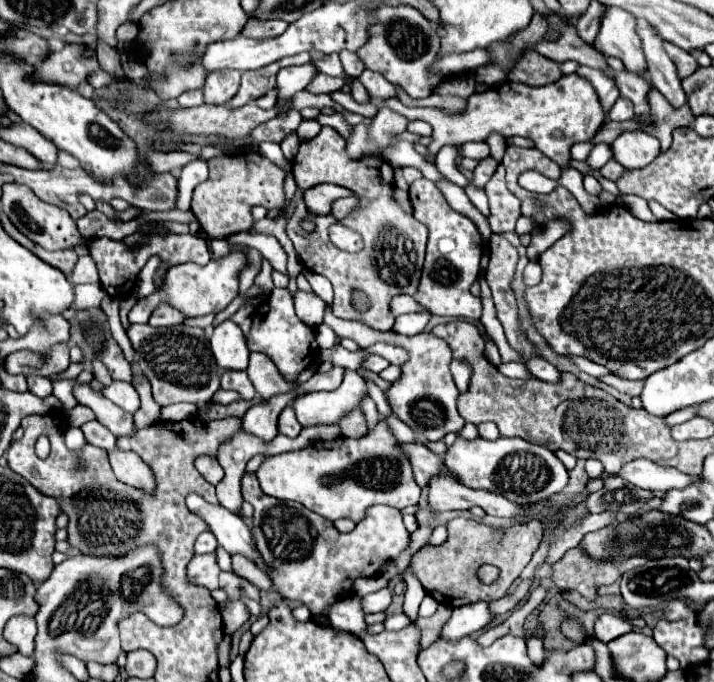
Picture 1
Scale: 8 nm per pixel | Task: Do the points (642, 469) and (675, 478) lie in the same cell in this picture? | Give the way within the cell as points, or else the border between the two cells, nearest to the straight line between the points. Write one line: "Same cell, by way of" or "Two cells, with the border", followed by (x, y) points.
Same cell, by way of (659, 478)

